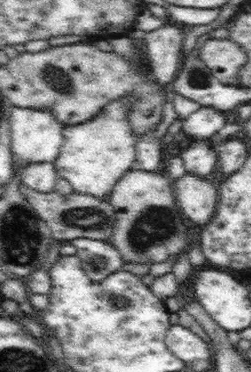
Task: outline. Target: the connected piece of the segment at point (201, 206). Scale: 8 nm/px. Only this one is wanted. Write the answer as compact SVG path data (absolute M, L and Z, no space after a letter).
M184 172L172 184L181 214L204 227L217 210L217 187L207 176Z

